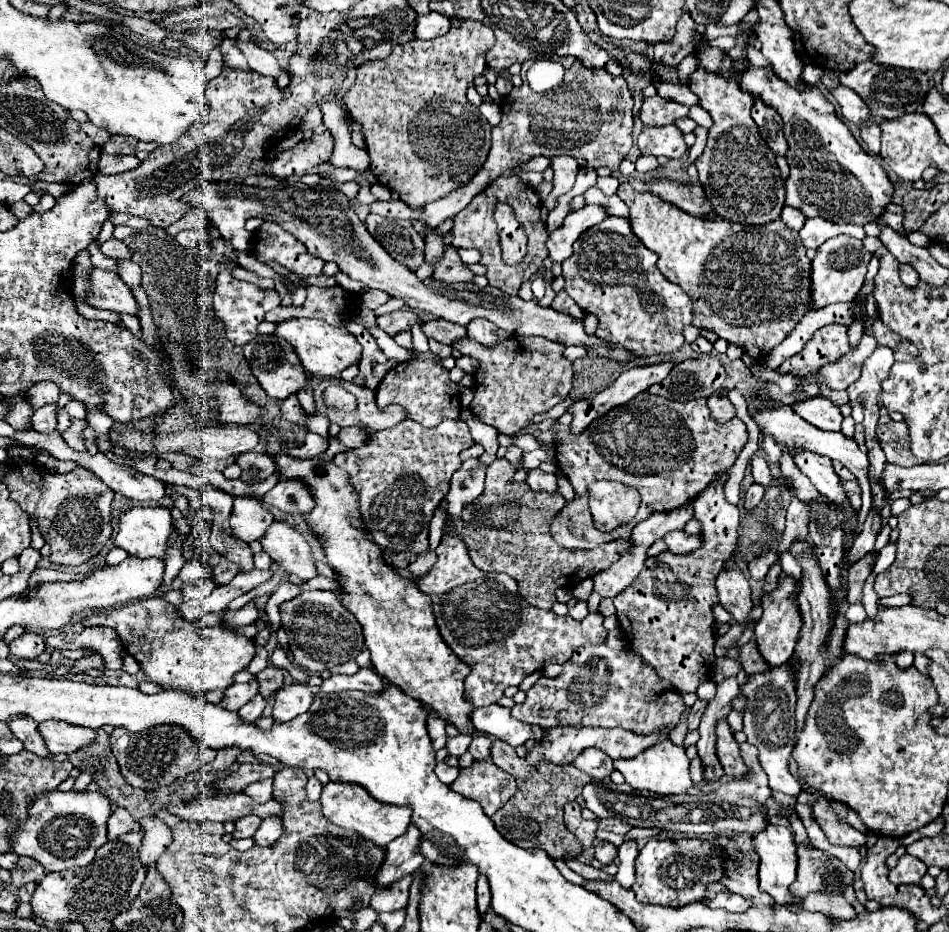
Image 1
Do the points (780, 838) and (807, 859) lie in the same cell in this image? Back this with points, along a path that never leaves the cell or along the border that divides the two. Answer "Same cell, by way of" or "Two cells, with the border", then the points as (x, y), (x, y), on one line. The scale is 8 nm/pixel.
Two cells, with the border (798, 846), (796, 881), (789, 887), (789, 889), (792, 893), (792, 896), (796, 900), (799, 900), (799, 903)

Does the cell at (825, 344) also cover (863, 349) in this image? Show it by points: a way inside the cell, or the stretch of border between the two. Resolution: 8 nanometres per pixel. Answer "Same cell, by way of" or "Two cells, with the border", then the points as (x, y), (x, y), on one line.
Two cells, with the border (801, 377), (813, 375), (815, 371), (818, 371), (818, 368), (825, 367), (826, 364), (834, 363), (836, 360), (841, 359), (851, 348)

